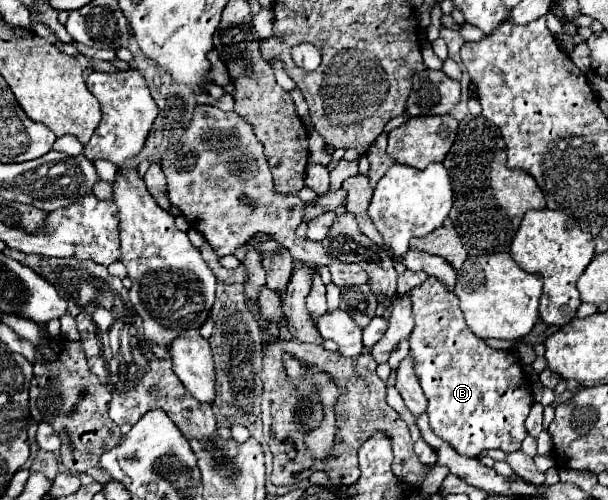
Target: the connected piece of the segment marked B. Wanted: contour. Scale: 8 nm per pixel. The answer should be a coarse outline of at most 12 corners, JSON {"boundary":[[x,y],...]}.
{"boundary":[[408,293],[432,431],[462,455],[520,449],[532,385],[472,335],[456,295]]}

